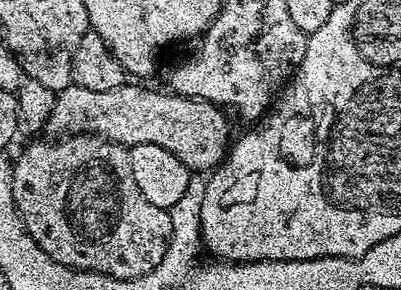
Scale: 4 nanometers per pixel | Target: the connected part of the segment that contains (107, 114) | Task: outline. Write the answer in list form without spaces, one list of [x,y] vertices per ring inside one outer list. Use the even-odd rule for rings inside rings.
[[[126,84],[111,88],[111,92],[91,92],[91,88],[75,85],[56,91],[54,108],[47,117],[44,133],[49,136],[98,134],[100,138],[106,138],[126,148],[139,144],[159,144],[159,148],[167,148],[171,156],[179,156],[179,160],[183,160],[190,172],[212,172],[224,162],[231,149],[234,134],[229,127],[230,115],[222,107],[213,102],[205,102],[202,98],[184,98],[181,94],[172,92],[160,94],[157,90],[148,90],[145,84],[133,85],[137,86]]]

